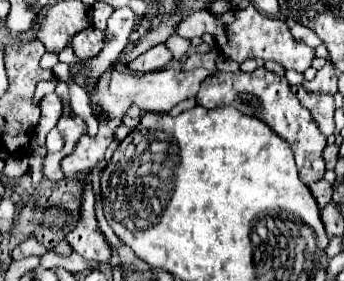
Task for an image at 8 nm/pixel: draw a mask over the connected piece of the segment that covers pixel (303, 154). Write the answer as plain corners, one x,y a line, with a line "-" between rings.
265,67
255,69
253,73
221,73
209,75
197,93
197,105
207,109
217,109
231,105
239,109
241,113
253,115
261,121
265,121
281,139
285,139
295,155
295,163
299,169
299,179
305,185
311,185
319,179
323,179
325,173
325,159
323,159
323,147
327,137
319,131
315,119
311,113
299,103
299,99
291,93
289,83
285,77
277,77
275,73
267,71

